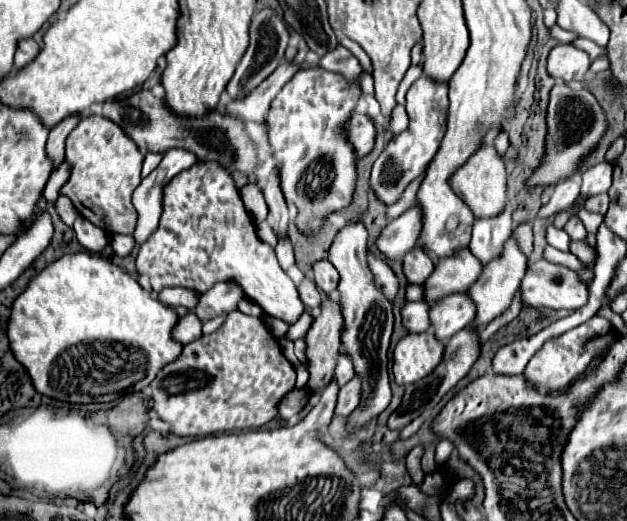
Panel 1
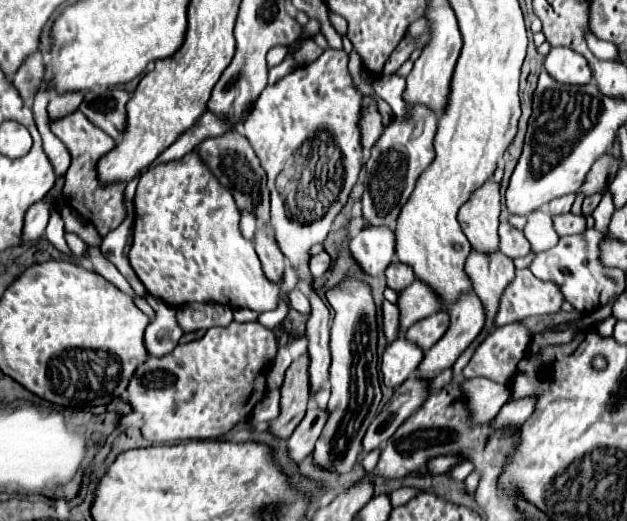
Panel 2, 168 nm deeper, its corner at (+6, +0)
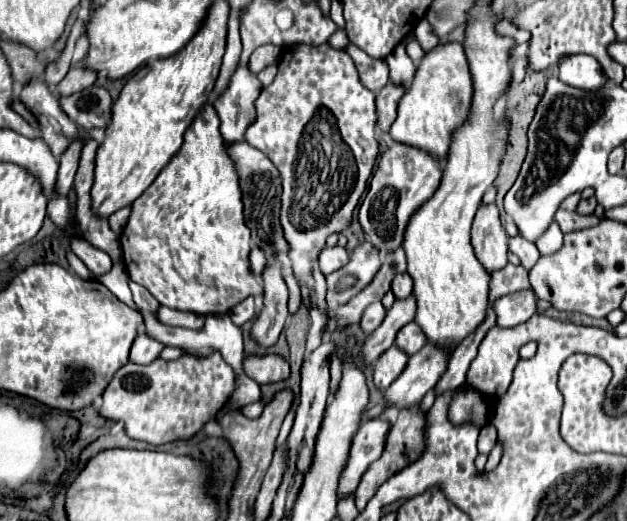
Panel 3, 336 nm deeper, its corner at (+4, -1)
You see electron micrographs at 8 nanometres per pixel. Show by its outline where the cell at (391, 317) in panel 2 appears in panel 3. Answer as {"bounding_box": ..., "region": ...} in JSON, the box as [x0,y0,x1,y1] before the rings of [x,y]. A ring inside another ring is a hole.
{"bounding_box":[359,302,385,332],"region":[[[375,302],[375,304],[367,306],[365,312],[361,314],[361,320],[359,320],[361,330],[363,330],[363,332],[373,332],[373,330],[381,324],[383,316],[385,316],[385,308],[383,308],[381,302]]]}

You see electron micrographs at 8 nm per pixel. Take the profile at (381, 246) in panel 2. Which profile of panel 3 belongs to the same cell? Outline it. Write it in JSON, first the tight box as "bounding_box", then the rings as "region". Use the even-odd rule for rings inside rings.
{"bounding_box":[325,242,381,306],"region":[[[369,242],[359,244],[351,252],[351,260],[347,262],[347,266],[327,276],[327,294],[325,294],[327,304],[335,306],[349,302],[357,292],[361,292],[373,280],[375,272],[379,270],[379,264],[381,258],[375,252],[375,248],[371,248]]]}

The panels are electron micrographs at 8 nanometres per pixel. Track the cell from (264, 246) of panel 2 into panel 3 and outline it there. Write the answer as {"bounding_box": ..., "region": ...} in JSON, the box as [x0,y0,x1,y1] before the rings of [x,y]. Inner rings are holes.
{"bounding_box":[249,264,287,346],"region":[[[279,264],[267,266],[263,272],[263,308],[253,322],[249,334],[257,346],[273,346],[287,320],[287,286]]]}

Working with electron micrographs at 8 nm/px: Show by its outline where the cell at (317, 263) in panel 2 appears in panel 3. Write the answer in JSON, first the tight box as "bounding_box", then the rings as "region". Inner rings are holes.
{"bounding_box":[319,246,349,276],"region":[[[333,246],[333,248],[325,248],[319,256],[319,266],[321,266],[321,272],[327,276],[335,270],[339,270],[341,266],[345,266],[349,262],[349,252],[347,248],[341,248],[341,246]]]}

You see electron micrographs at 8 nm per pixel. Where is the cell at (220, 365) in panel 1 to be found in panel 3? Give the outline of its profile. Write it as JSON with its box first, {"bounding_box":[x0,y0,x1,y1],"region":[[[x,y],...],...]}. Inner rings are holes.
{"bounding_box":[97,354,233,446],"region":[[[211,354],[207,358],[181,356],[171,362],[157,358],[147,366],[127,362],[113,374],[111,382],[103,390],[103,404],[97,412],[105,420],[123,422],[129,438],[159,446],[179,438],[191,438],[199,432],[215,418],[233,388],[233,370],[223,358],[219,358],[219,354]]]}

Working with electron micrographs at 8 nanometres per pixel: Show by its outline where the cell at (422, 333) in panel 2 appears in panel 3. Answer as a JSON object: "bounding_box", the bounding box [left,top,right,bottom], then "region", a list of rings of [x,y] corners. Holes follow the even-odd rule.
{"bounding_box":[395,322,423,356],"region":[[[409,322],[399,330],[395,338],[395,346],[411,356],[423,348],[423,334],[419,332],[419,328],[415,328],[413,322]]]}

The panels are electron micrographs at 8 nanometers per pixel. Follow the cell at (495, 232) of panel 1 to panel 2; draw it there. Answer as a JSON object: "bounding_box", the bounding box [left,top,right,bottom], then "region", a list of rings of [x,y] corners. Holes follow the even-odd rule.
{"bounding_box":[465,249,515,329],"region":[[[473,249],[467,257],[465,273],[469,275],[479,299],[485,303],[485,311],[489,311],[489,323],[485,323],[483,327],[489,329],[499,307],[499,297],[515,277],[513,259],[509,259],[501,251],[481,253]]]}

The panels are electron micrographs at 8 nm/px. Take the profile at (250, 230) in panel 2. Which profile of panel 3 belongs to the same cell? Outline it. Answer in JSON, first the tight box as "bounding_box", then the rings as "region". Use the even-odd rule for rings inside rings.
{"bounding_box":[249,248,267,278],"region":[[[253,248],[249,260],[251,260],[251,274],[257,276],[257,278],[261,278],[261,274],[263,274],[263,270],[265,270],[265,266],[267,266],[263,250],[261,250],[261,248]]]}

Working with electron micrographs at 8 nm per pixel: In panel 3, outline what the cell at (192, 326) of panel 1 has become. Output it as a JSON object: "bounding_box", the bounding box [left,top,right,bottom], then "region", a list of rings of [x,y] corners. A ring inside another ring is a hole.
{"bounding_box":[129,334,165,364],"region":[[[141,334],[141,336],[135,338],[135,342],[131,346],[129,362],[133,362],[133,364],[151,364],[159,356],[159,352],[163,348],[165,346],[159,344],[157,340],[151,340],[151,338],[147,338],[147,336]]]}

